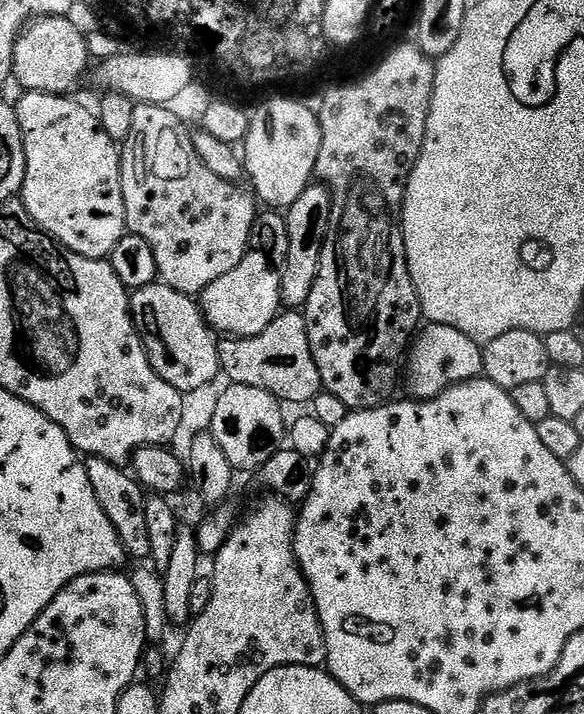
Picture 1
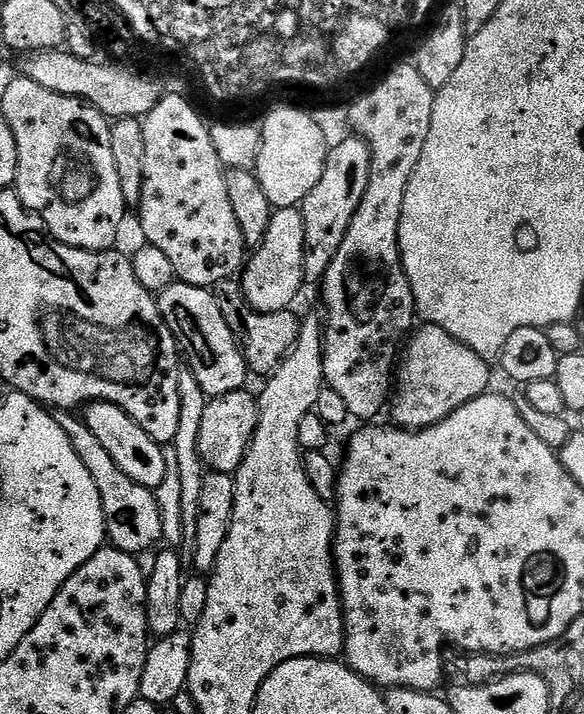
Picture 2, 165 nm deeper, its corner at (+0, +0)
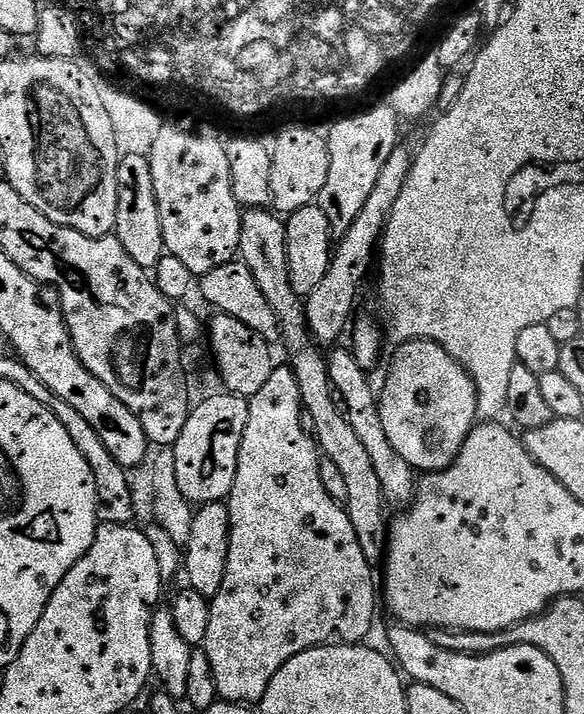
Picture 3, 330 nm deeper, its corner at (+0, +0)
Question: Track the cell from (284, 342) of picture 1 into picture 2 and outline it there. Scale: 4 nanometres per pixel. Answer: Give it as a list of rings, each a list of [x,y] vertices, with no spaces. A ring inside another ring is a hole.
[[[233,278],[218,282],[214,289],[216,301],[222,310],[222,318],[230,326],[232,333],[240,342],[244,357],[248,363],[249,373],[256,372],[261,378],[275,372],[276,367],[288,356],[289,350],[300,333],[301,317],[295,316],[295,311],[287,312],[255,312],[244,297],[244,290],[239,279]]]

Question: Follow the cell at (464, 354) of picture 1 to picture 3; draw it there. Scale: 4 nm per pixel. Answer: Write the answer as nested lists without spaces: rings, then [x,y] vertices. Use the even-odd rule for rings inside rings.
[[[433,340],[403,341],[397,348],[378,394],[386,438],[416,471],[446,469],[477,423],[477,387],[469,372]]]

